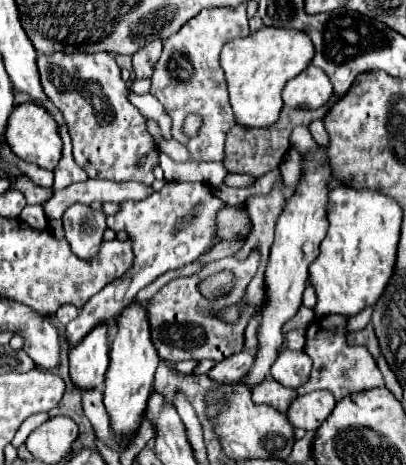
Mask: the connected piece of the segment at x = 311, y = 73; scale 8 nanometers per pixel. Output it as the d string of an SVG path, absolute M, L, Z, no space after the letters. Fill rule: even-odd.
M312 64L296 78L292 78L282 92L284 104L292 108L320 108L330 100L330 96L330 78L322 68L316 68Z

